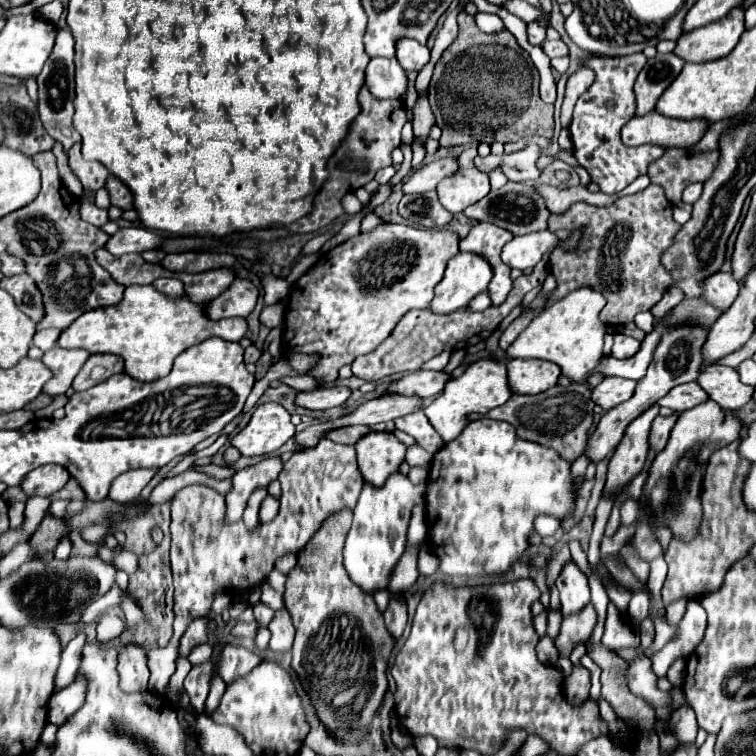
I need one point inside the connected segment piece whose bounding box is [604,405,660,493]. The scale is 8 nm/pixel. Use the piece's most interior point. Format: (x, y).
(628, 459)

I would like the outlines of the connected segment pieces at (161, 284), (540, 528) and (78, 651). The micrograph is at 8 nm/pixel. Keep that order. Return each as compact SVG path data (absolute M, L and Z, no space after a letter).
M156 279L152 285L170 299L178 299L184 295L184 285L178 279Z
M538 515L534 519L534 529L540 535L554 535L556 529L560 527L560 521L556 517L548 517L548 515Z
M76 635L70 643L68 643L68 649L64 649L64 655L62 655L62 661L60 661L60 667L58 667L58 673L56 673L56 685L54 685L54 691L62 691L64 687L68 687L80 667L80 661L82 661L82 647L86 643L86 635Z

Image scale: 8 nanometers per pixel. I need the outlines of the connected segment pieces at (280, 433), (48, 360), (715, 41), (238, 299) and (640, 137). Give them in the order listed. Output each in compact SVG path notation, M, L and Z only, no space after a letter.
M264 403L252 413L250 423L230 439L230 445L244 457L256 457L280 449L294 433L290 413L278 403Z
M52 347L50 351L44 353L44 365L52 371L52 379L44 385L42 393L46 395L62 395L70 389L72 379L76 373L82 369L90 355L84 349L62 349L62 347Z
M734 7L726 17L714 21L712 25L684 33L674 51L688 63L716 61L726 57L736 47L744 29L744 9Z
M236 279L222 295L206 305L204 313L212 321L224 317L248 317L256 305L256 299L258 289L246 279Z
M650 111L648 115L634 115L624 127L622 127L622 141L626 145L646 145L656 143L662 147L692 147L704 137L704 131L710 127L704 119L672 119L666 115L660 115L658 111Z

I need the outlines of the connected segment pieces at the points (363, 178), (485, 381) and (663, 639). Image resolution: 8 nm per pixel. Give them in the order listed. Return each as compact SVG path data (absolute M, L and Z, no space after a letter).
M366 85L360 91L360 105L362 105L362 113L354 119L350 133L346 137L346 141L342 143L342 147L328 161L330 177L328 177L326 185L322 187L320 195L316 197L312 213L306 215L304 219L298 219L296 223L292 223L288 227L290 231L310 233L310 231L318 231L322 227L332 225L338 217L346 215L344 207L342 207L342 197L364 187L368 181L374 179L374 175L382 167L392 165L392 151L400 145L400 131L408 119L406 117L406 105L400 99L376 99L368 91Z
M504 355L504 359L486 357L486 359L474 361L472 365L466 367L466 371L460 377L448 381L444 391L432 401L432 405L428 405L424 409L432 427L442 435L442 439L446 443L450 439L454 439L456 435L460 435L462 427L468 425L468 421L466 421L468 413L488 413L490 409L500 407L510 399L512 389L508 385L508 373L506 373L506 365L510 361L512 361L512 357L508 357L508 355Z
M650 615L650 619L652 619L654 625L656 625L656 633L654 633L654 641L652 641L652 645L644 649L644 655L646 655L646 657L652 657L654 653L658 653L658 651L660 651L660 649L674 637L674 631L676 631L676 627L672 627L672 625L666 623L666 619L652 617L652 615Z

